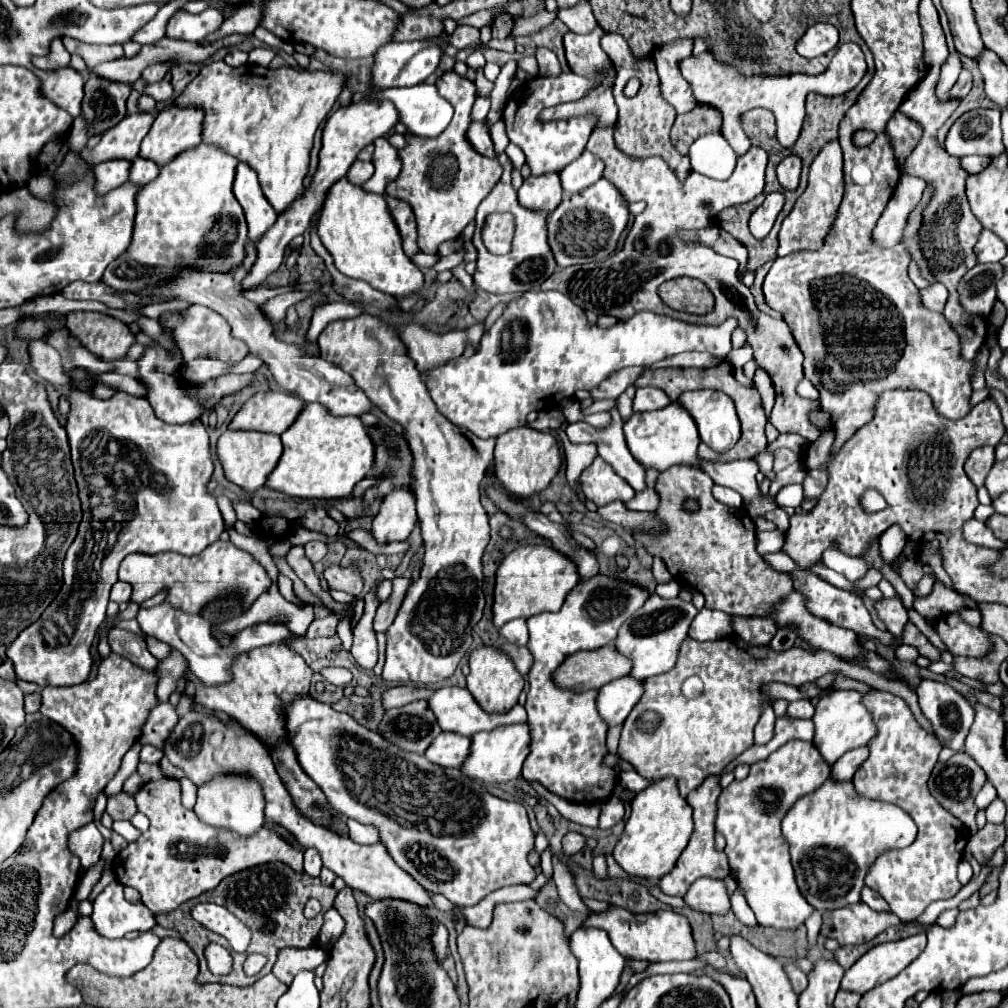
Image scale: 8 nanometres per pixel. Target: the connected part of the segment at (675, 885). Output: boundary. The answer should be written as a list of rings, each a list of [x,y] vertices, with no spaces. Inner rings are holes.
[[[708,776],[696,790],[692,790],[686,796],[686,802],[692,806],[694,810],[694,832],[692,838],[688,842],[688,846],[684,848],[682,856],[678,858],[676,866],[672,868],[672,872],[668,872],[662,880],[660,880],[660,888],[664,894],[670,896],[684,896],[684,882],[692,884],[696,878],[700,876],[712,876],[712,878],[724,878],[726,874],[730,874],[728,868],[728,860],[724,852],[716,852],[714,848],[714,818],[716,818],[716,802],[720,796],[722,788],[720,788],[720,776]]]

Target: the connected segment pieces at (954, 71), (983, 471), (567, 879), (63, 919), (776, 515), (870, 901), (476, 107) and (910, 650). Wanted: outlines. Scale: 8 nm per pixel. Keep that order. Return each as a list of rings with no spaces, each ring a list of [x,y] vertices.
[[[952,52],[946,58],[944,66],[940,68],[940,80],[938,80],[938,86],[936,86],[936,96],[940,100],[948,100],[950,98],[948,96],[948,90],[954,86],[954,82],[958,78],[958,74],[962,72],[962,68],[964,68],[962,66],[962,56],[958,52]]]
[[[992,446],[976,448],[968,456],[968,460],[966,460],[966,474],[974,482],[976,488],[984,486],[984,478],[988,476],[992,464],[994,464],[994,448]]]
[[[554,858],[552,862],[554,862],[554,882],[556,882],[556,886],[558,886],[558,894],[560,894],[560,898],[564,900],[564,904],[566,904],[568,908],[576,910],[576,912],[582,912],[582,914],[590,916],[592,910],[590,910],[590,908],[582,902],[582,898],[578,896],[570,872],[568,872],[556,858]]]
[[[72,898],[68,910],[64,910],[60,916],[54,920],[54,936],[64,936],[78,920],[78,900]]]
[[[776,508],[774,512],[766,514],[766,518],[776,524],[776,530],[778,530],[778,532],[788,532],[788,526],[790,526],[788,520],[790,520],[790,518],[788,518],[788,514],[786,514],[782,508]]]
[[[864,886],[862,890],[862,902],[866,902],[872,910],[888,910],[888,904],[884,902],[884,898],[876,890],[870,890],[868,886]]]
[[[477,97],[472,107],[472,123],[486,118],[491,106],[490,97]]]
[[[901,644],[901,646],[895,650],[895,656],[900,660],[915,662],[919,653],[915,647]]]

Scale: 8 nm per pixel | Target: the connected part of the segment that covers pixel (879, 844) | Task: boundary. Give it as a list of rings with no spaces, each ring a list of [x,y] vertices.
[[[828,778],[818,790],[800,798],[790,808],[790,812],[782,820],[782,836],[790,844],[796,884],[802,896],[814,906],[814,910],[826,912],[860,902],[860,890],[864,886],[864,874],[868,872],[868,866],[884,848],[904,848],[914,842],[916,824],[898,806],[862,798],[856,794],[852,782],[834,782],[832,778]]]

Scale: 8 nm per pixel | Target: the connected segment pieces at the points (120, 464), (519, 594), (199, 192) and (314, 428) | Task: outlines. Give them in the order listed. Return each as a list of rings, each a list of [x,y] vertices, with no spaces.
[[[30,342],[28,344],[28,354],[30,354],[30,366],[32,370],[36,372],[38,378],[50,382],[58,392],[60,396],[66,396],[68,402],[70,402],[70,414],[66,418],[66,432],[70,432],[70,448],[72,448],[72,464],[74,464],[74,472],[76,472],[76,484],[78,484],[78,496],[80,496],[80,502],[82,502],[82,522],[80,522],[80,528],[78,528],[78,534],[74,538],[74,542],[70,544],[70,548],[66,550],[66,556],[64,556],[64,576],[62,576],[62,588],[60,592],[56,594],[56,598],[52,600],[52,604],[44,610],[44,614],[36,620],[36,624],[28,626],[24,632],[20,632],[20,636],[8,646],[6,650],[6,656],[14,662],[14,670],[16,670],[16,676],[22,678],[22,680],[28,680],[28,682],[34,682],[38,684],[40,688],[44,686],[76,686],[80,682],[84,682],[90,674],[90,666],[92,666],[92,660],[90,660],[90,646],[92,646],[92,638],[94,638],[94,632],[96,628],[100,626],[100,622],[106,618],[106,606],[108,606],[108,594],[110,594],[110,588],[112,584],[118,580],[116,572],[118,572],[118,564],[122,562],[122,558],[130,552],[146,552],[146,554],[158,554],[158,552],[178,552],[178,554],[184,554],[184,556],[194,556],[194,554],[200,554],[200,550],[208,548],[212,542],[216,542],[220,538],[220,534],[224,532],[224,520],[222,520],[222,514],[216,506],[216,498],[206,492],[206,484],[210,480],[210,474],[212,474],[212,456],[210,456],[210,446],[208,446],[208,432],[206,432],[206,426],[202,420],[192,420],[192,422],[186,422],[186,424],[166,424],[166,422],[160,422],[160,418],[156,418],[152,406],[148,404],[146,398],[136,398],[136,396],[130,396],[126,392],[116,392],[112,398],[108,400],[100,400],[100,398],[94,398],[92,394],[88,392],[82,392],[78,390],[70,378],[64,376],[64,368],[62,368],[62,358],[58,354],[56,348],[52,348],[48,342]]]
[[[520,546],[510,552],[496,570],[492,624],[502,628],[514,618],[530,618],[540,612],[560,610],[566,594],[578,584],[576,566],[560,552],[550,546]]]
[[[200,144],[192,150],[186,150],[182,154],[176,156],[174,162],[166,164],[158,178],[150,184],[146,184],[138,196],[136,196],[136,220],[134,220],[134,236],[132,236],[132,242],[130,246],[126,248],[126,252],[116,258],[104,272],[104,284],[108,284],[110,288],[114,290],[144,290],[144,286],[156,286],[156,282],[164,282],[164,278],[172,278],[172,266],[176,266],[176,262],[180,262],[180,258],[184,258],[184,266],[196,266],[196,270],[238,270],[242,260],[244,260],[244,246],[246,246],[246,240],[248,240],[248,226],[246,226],[246,218],[244,218],[244,212],[242,212],[242,206],[236,202],[236,196],[232,192],[232,182],[234,182],[234,174],[236,174],[236,164],[238,160],[232,158],[230,154],[224,154],[220,148],[216,146],[208,146],[208,144]]]
[[[306,404],[304,410],[298,414],[296,422],[292,422],[292,426],[280,436],[282,438],[282,458],[278,460],[278,466],[274,468],[274,472],[268,476],[266,486],[288,494],[288,496],[296,496],[296,498],[322,498],[322,500],[330,500],[330,498],[346,498],[350,496],[352,488],[356,482],[360,482],[372,468],[374,462],[374,446],[366,434],[364,424],[360,422],[358,416],[340,416],[334,418],[324,406],[320,404]]]

